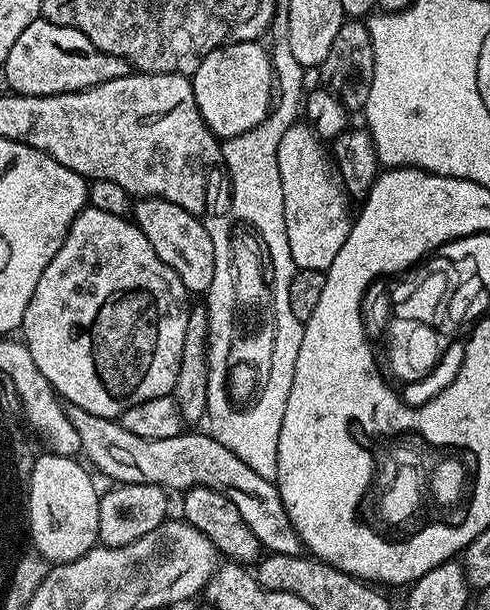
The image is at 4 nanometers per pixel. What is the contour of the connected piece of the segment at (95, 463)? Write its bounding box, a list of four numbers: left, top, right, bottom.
[66,405,303,555]

